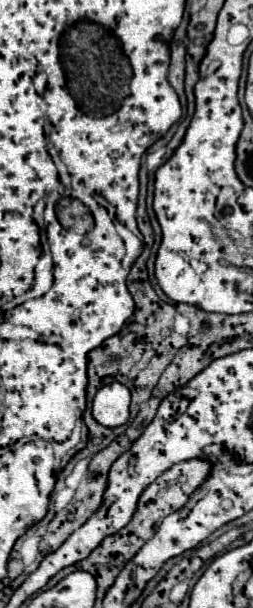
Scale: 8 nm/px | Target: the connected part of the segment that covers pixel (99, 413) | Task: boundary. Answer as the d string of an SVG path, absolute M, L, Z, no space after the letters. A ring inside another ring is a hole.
M120 382L102 386L92 402L92 416L102 426L120 426L128 420L130 410L130 390Z

